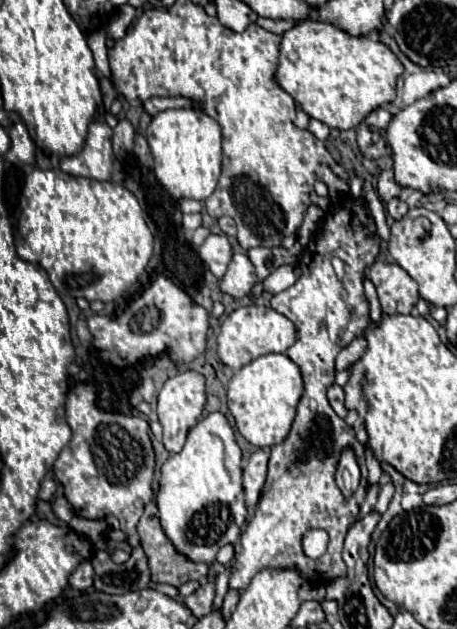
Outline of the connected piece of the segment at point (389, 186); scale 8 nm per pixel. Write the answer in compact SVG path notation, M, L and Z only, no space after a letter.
M393 169L381 171L379 183L377 183L377 193L379 193L379 197L381 197L385 203L391 201L393 197L399 197L401 187L399 187L399 185L395 183L395 179L393 179Z

